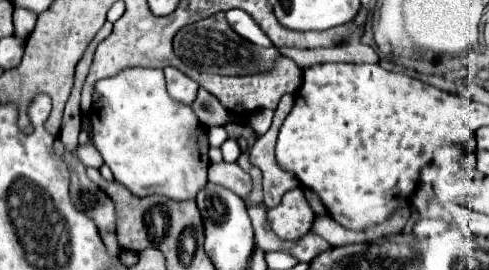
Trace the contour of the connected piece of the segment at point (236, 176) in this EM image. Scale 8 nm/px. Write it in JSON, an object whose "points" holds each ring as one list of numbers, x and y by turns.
{"points":[[215,164,209,166,209,174,207,174,209,182,219,184,231,192,237,192,239,196,247,196,251,192,251,178,247,172,243,172,237,164]]}

